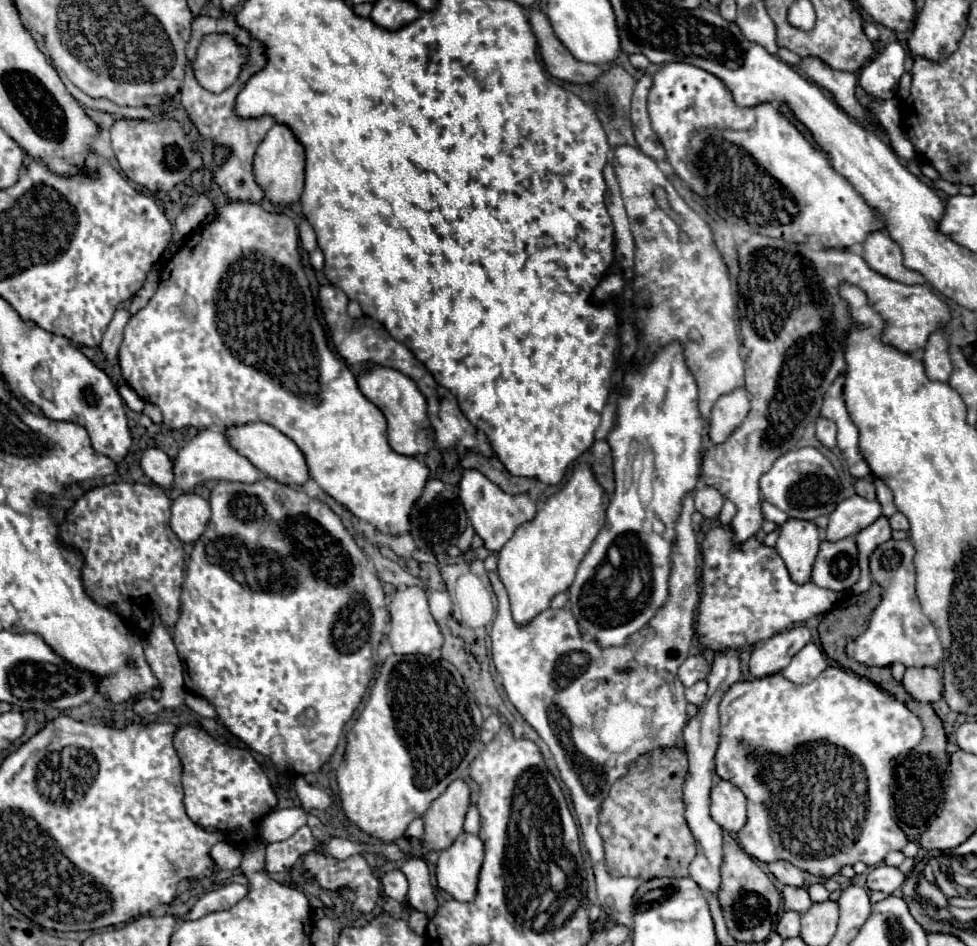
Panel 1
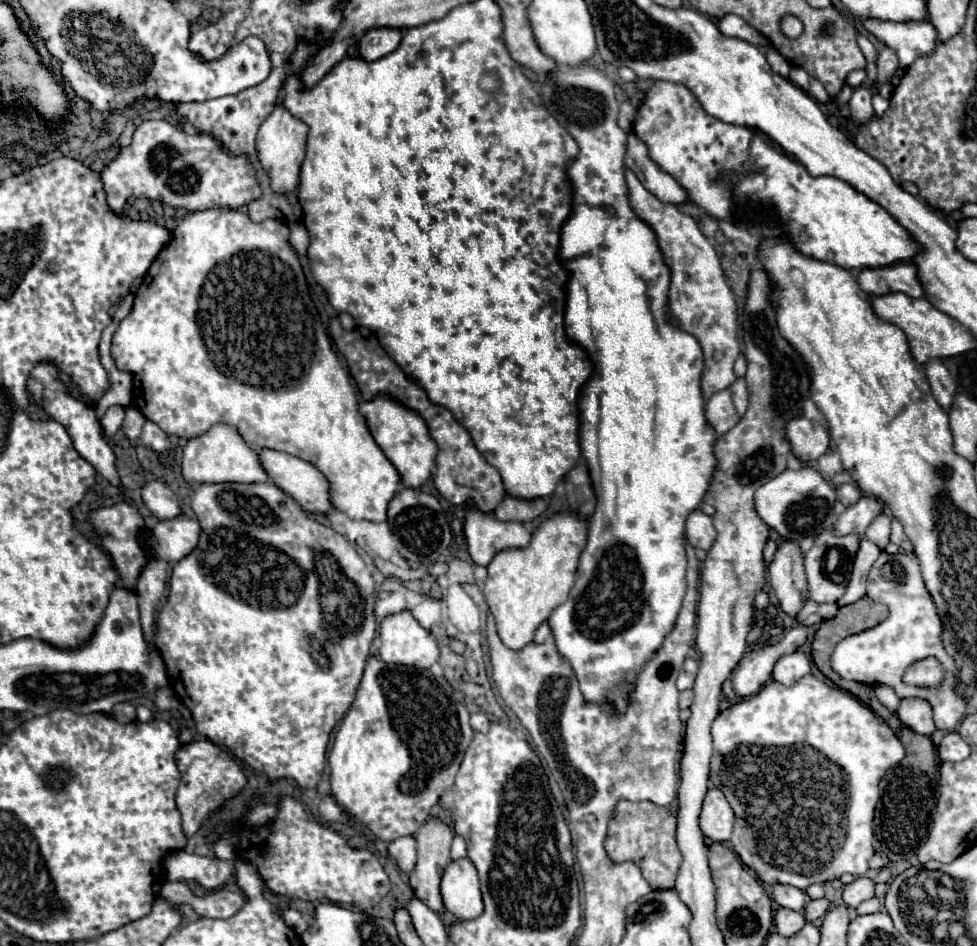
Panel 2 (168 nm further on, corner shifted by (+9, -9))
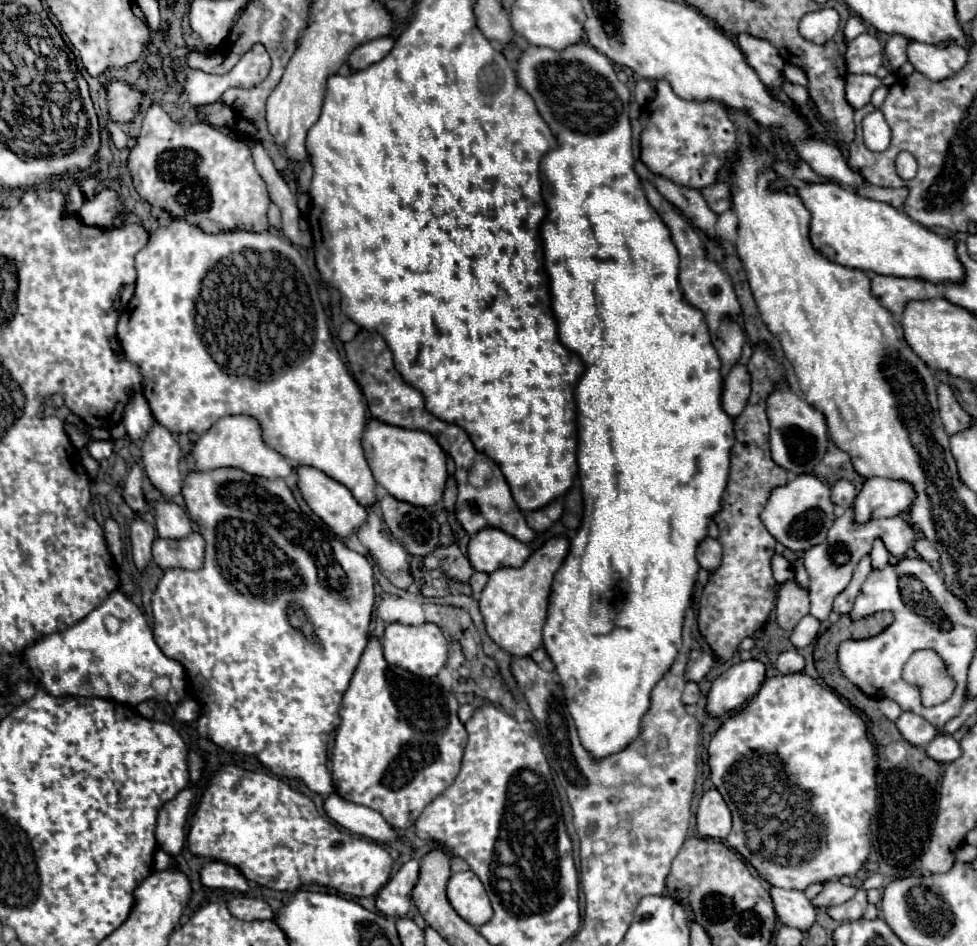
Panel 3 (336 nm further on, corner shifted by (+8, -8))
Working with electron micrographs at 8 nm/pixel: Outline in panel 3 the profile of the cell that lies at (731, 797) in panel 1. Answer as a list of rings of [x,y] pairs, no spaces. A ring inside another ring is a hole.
[[[716,788],[704,792],[698,806],[698,832],[704,838],[724,840],[730,834],[732,816],[730,810]]]

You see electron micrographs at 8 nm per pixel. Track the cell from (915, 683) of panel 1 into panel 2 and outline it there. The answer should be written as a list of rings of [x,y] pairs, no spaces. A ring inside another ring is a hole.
[[[901,699],[897,717],[905,727],[919,735],[931,737],[935,733],[935,723],[933,723],[933,711],[927,701],[923,699]]]

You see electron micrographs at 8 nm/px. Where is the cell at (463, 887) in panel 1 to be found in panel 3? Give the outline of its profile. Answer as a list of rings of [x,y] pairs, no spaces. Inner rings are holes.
[[[456,872],[448,880],[448,900],[452,908],[472,926],[482,926],[492,918],[492,906],[480,878],[472,872]]]

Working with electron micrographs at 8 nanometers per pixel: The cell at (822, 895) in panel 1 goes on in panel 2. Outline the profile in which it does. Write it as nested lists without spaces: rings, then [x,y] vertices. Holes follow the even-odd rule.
[[[817,899],[817,901],[809,901],[805,907],[805,919],[807,921],[815,921],[819,917],[823,917],[829,909],[829,899]]]

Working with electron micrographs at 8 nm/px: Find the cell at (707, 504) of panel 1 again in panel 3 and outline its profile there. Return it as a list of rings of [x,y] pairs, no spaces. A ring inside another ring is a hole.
[[[704,538],[700,544],[698,544],[698,550],[696,550],[696,560],[700,562],[702,568],[706,568],[708,572],[714,570],[716,566],[720,566],[720,558],[722,558],[722,546],[716,538]]]

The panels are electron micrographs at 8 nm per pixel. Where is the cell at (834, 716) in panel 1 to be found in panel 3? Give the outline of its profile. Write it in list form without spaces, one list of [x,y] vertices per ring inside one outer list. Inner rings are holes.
[[[804,672],[768,678],[762,684],[762,688],[758,690],[758,694],[742,710],[738,710],[736,714],[728,716],[722,722],[722,726],[716,730],[716,734],[710,740],[708,754],[710,754],[708,764],[712,770],[710,780],[724,796],[724,800],[732,812],[732,820],[734,820],[732,832],[728,834],[726,840],[728,840],[730,848],[740,852],[742,858],[756,868],[760,878],[764,878],[766,882],[770,882],[772,886],[778,886],[778,888],[806,890],[814,882],[828,882],[832,878],[840,878],[844,874],[854,876],[866,864],[868,854],[870,854],[870,822],[877,810],[876,746],[868,734],[866,722],[860,718],[860,714],[854,710],[854,706],[848,700],[844,700],[842,696],[838,696],[832,688],[818,684],[812,676],[808,676]]]

